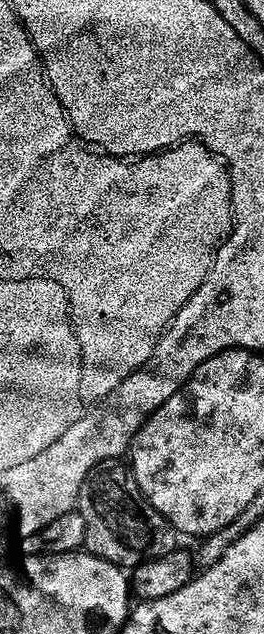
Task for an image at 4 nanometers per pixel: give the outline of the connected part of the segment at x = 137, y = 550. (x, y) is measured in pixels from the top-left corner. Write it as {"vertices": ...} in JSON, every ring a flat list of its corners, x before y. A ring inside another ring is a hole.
{"vertices":[[122,460,101,462,86,473,80,484,77,510,84,516,84,540,82,545,88,554,95,554,97,558,108,560,112,564,123,568,133,568,150,558,159,558,174,550,180,541,180,535,174,526,140,492,134,475,130,473,129,465]]}

